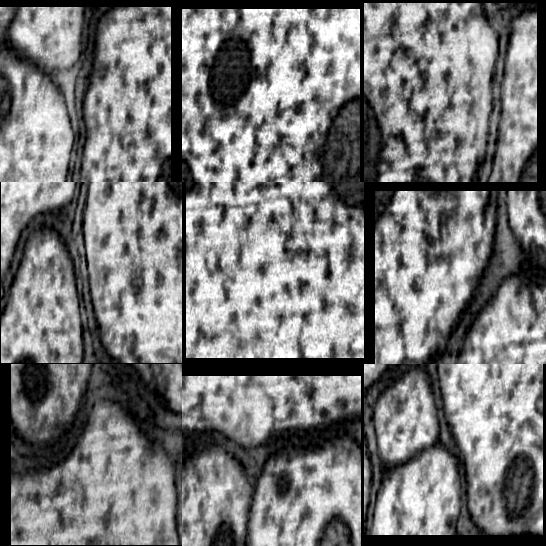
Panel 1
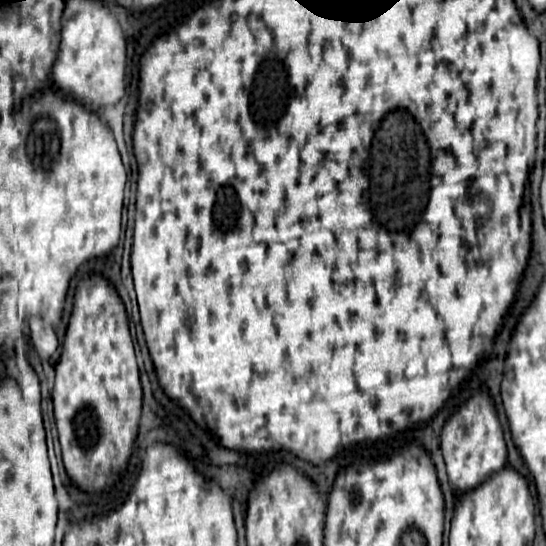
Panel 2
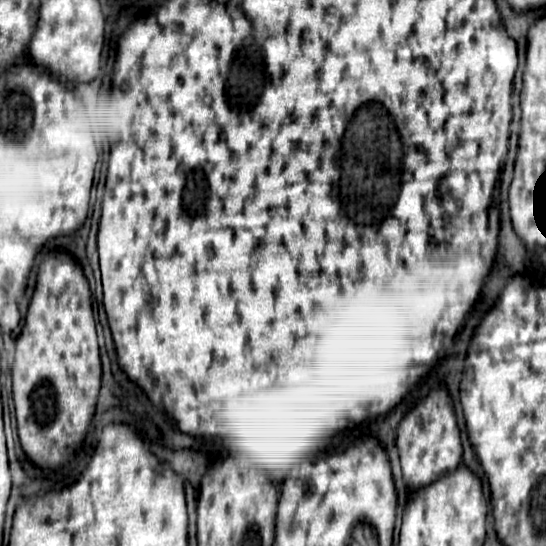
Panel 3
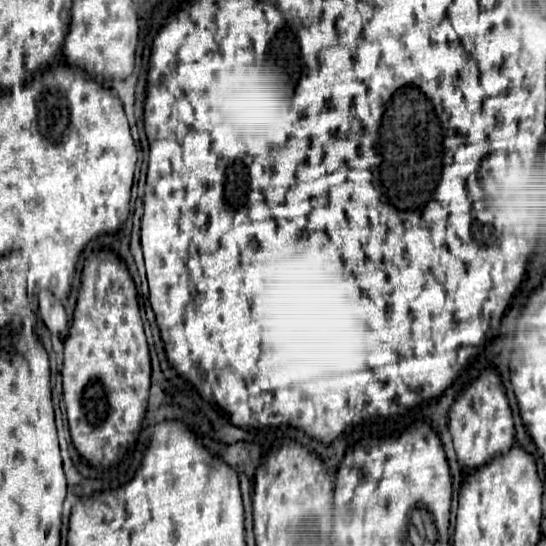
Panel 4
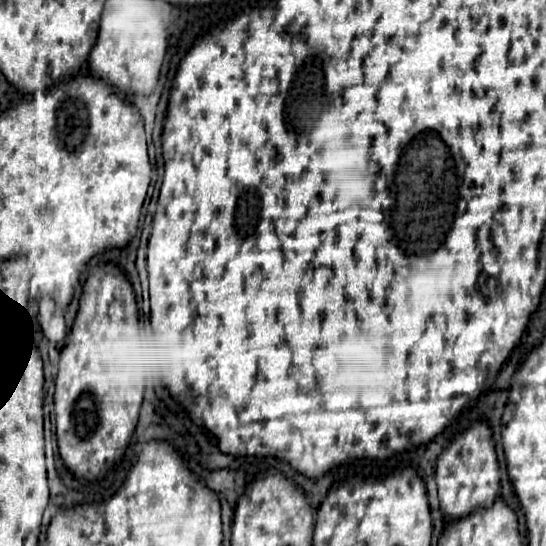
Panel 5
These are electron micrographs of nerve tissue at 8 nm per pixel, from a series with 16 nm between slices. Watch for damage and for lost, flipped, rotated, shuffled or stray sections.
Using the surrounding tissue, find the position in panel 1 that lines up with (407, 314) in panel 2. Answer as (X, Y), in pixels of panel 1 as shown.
(357, 288)

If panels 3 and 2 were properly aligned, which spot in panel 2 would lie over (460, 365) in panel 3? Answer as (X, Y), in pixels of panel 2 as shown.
(499, 365)

